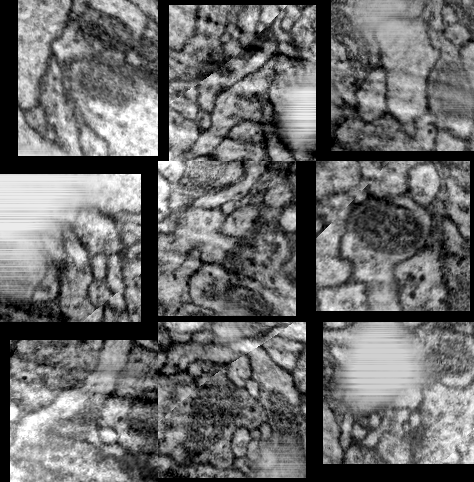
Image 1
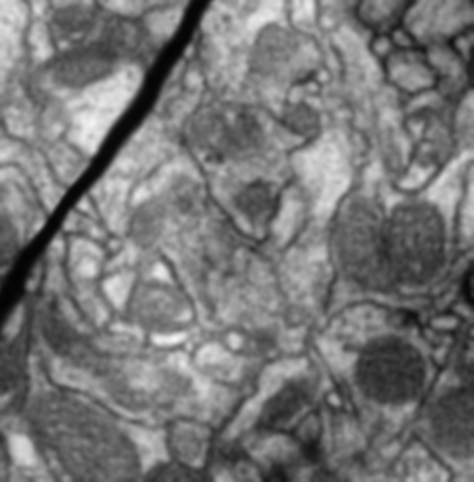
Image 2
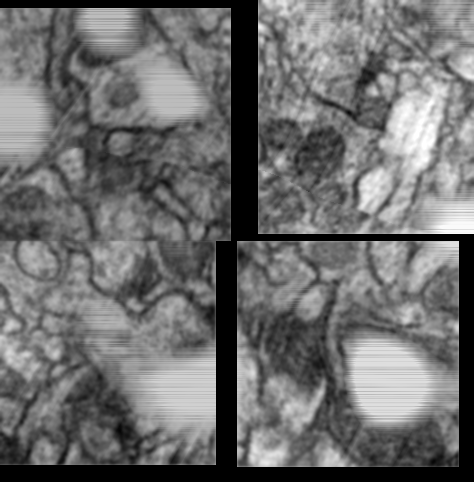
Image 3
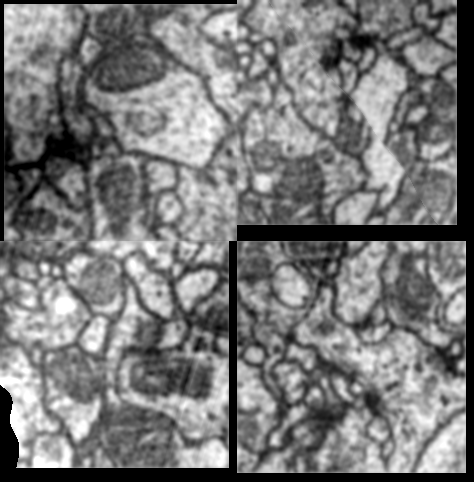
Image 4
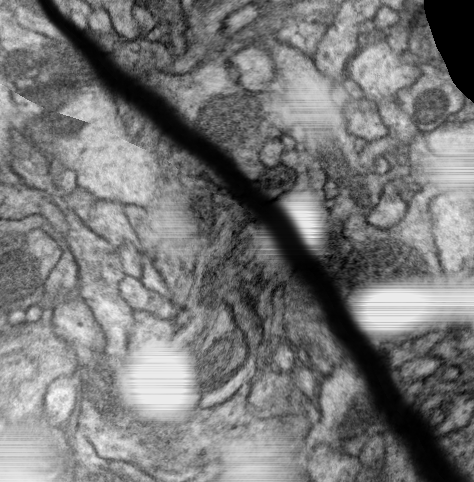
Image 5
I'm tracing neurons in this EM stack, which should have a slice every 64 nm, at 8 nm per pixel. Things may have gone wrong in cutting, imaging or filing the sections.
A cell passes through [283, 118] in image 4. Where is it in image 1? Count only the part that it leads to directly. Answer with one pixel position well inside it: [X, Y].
[338, 29]

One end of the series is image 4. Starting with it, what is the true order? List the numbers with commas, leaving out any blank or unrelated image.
4, 3, 2, 5, 1

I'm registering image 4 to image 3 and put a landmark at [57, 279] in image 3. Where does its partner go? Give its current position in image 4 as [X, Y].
[305, 307]

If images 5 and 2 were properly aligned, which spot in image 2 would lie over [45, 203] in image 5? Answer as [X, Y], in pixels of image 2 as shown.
[21, 154]

